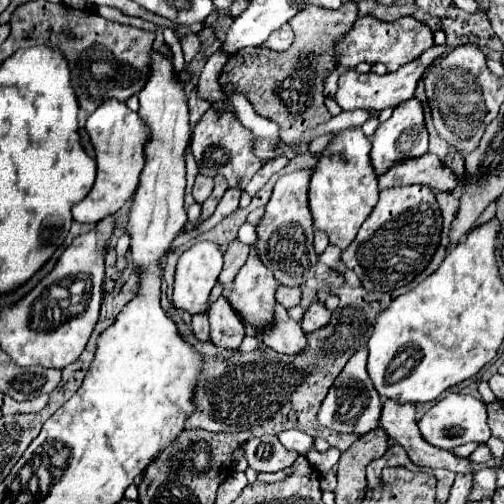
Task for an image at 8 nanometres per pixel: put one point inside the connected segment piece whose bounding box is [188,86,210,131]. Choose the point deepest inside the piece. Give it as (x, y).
(197, 107)

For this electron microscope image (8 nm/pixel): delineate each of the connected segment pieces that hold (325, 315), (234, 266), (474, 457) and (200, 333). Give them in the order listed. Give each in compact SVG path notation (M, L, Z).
M314 303L314 305L308 307L308 311L306 311L306 315L304 315L302 323L300 323L302 331L312 333L316 329L322 329L322 327L326 327L330 323L330 317L332 317L332 313L324 305Z
M234 239L234 241L226 247L226 251L224 251L224 271L222 271L222 275L220 275L220 281L222 281L224 285L232 283L234 275L238 273L238 269L246 263L248 251L250 251L250 247L244 245L244 243L240 243L238 239Z
M482 443L482 445L480 445L480 447L478 447L478 449L469 456L469 459L473 463L488 463L488 461L490 461L490 459L494 459L494 457L492 457L490 449Z
M194 315L192 317L192 333L200 339L206 341L208 339L208 315Z

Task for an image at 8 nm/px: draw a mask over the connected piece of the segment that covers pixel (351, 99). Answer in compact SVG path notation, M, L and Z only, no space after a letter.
M434 45L430 47L428 51L424 51L418 59L414 59L414 63L408 63L406 67L400 67L398 71L394 73L386 73L382 77L374 75L374 73L358 73L358 71L348 71L344 75L340 75L340 81L338 81L338 93L336 93L336 103L342 107L342 111L352 111L352 109L374 109L374 111L382 111L386 107L398 107L400 103L408 101L412 95L414 95L414 89L416 89L416 83L420 81L422 73L426 71L426 67L436 59L440 57L442 53L446 51L444 45Z

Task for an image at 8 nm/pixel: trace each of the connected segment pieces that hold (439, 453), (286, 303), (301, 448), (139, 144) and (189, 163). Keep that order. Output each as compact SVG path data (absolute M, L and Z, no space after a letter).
M384 401L380 423L390 439L402 445L414 465L420 467L442 467L456 475L472 475L472 463L464 457L456 457L452 451L438 449L424 441L414 419L414 405L398 405Z
M278 287L278 291L276 291L276 301L282 305L282 307L286 307L286 309L290 309L290 307L296 307L298 303L300 303L300 297L302 297L302 291L300 291L300 287Z
M286 429L286 431L278 433L278 439L286 449L294 449L300 455L306 455L312 449L312 441L314 441L310 435L302 433L298 429Z
M108 99L88 117L86 133L96 151L98 175L92 191L72 207L72 215L78 223L98 223L100 219L114 215L134 195L138 177L144 167L144 145L148 139L148 131L138 119L138 113L130 111L126 103Z
M189 146L185 151L184 157L186 162L186 183L187 183L185 192L186 194L191 194L196 175L198 175L199 173L199 169Z

